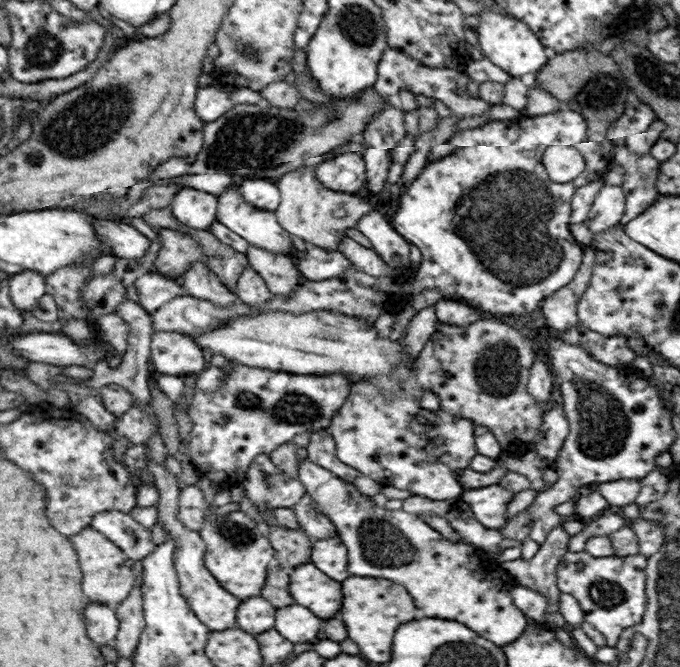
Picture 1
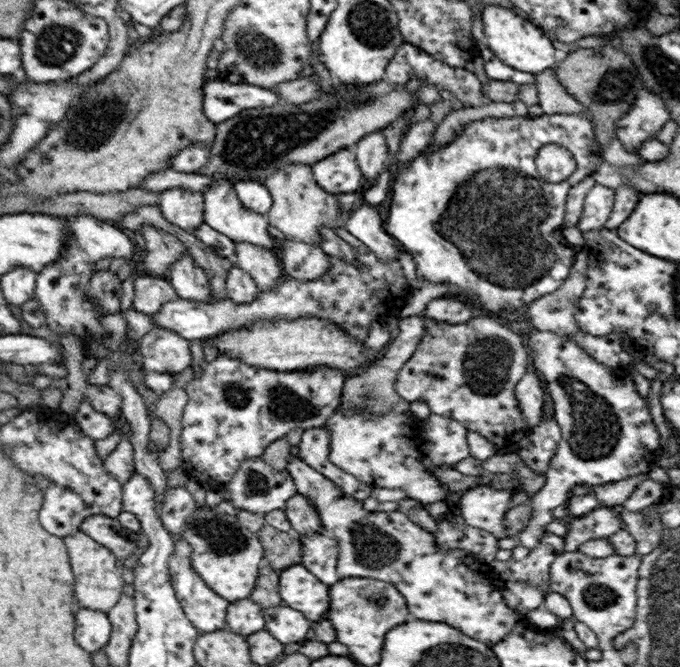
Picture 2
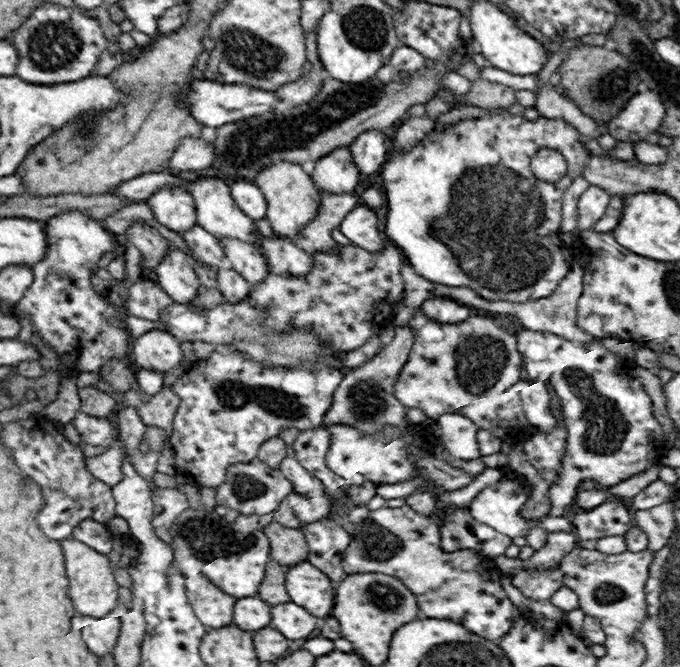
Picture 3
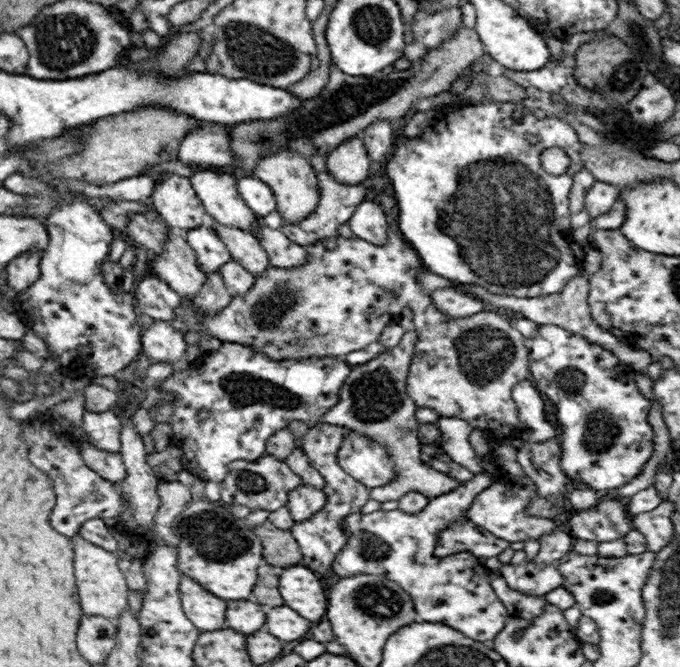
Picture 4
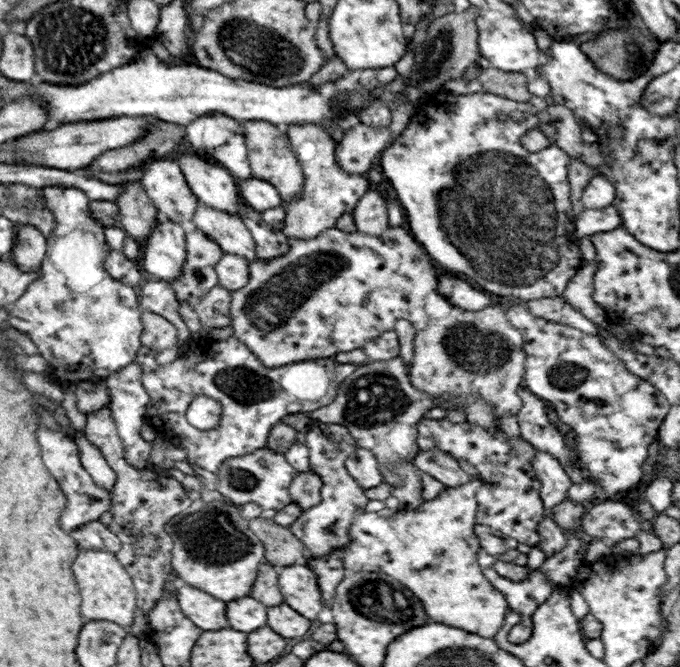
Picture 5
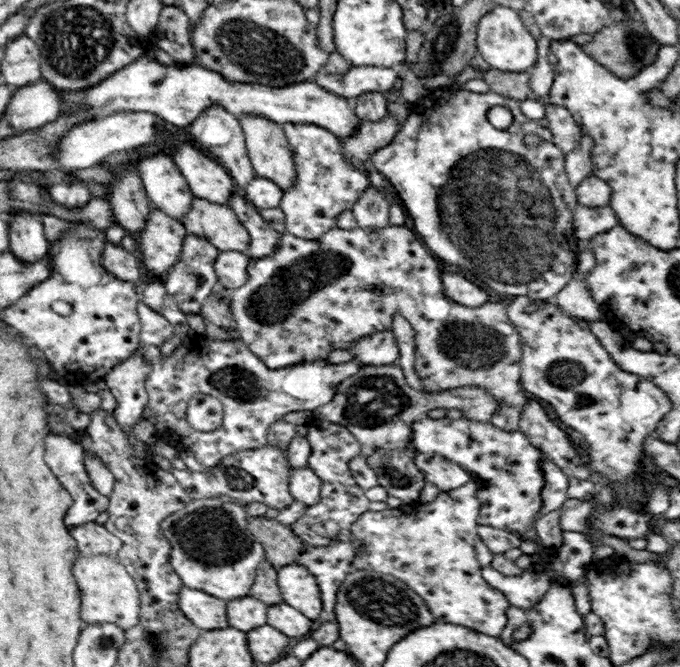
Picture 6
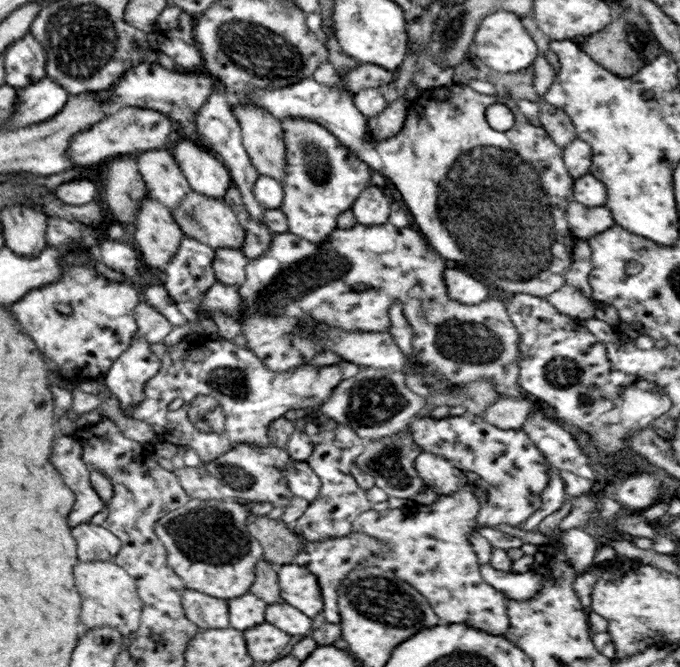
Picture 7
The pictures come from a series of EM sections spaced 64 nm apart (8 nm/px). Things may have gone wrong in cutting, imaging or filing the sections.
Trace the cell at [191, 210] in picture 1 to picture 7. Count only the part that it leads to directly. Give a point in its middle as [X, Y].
[163, 181]

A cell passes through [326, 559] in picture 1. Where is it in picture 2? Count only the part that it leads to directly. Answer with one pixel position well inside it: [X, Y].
[319, 551]

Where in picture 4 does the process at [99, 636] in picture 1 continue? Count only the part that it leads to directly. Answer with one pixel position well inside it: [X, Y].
[97, 635]

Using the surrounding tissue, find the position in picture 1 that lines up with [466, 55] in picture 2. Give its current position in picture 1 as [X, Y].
[456, 57]

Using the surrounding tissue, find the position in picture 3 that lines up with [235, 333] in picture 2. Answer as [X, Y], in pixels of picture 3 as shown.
[228, 336]

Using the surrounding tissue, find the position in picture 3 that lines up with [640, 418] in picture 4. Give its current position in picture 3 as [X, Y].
[647, 415]

